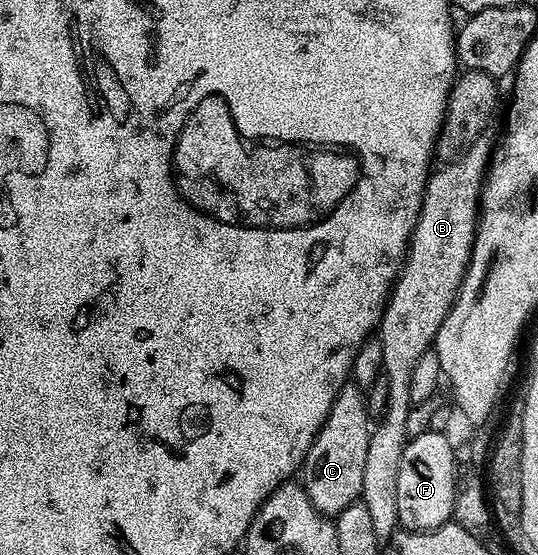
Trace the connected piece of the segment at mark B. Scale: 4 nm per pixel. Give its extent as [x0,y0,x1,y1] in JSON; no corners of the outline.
[361,138,490,538]

